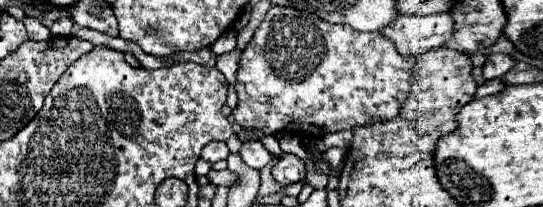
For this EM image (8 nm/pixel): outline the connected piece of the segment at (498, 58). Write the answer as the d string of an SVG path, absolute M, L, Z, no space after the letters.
M496 53L496 55L490 55L486 65L484 65L484 77L486 79L500 79L504 77L512 67L516 65L516 61L508 55L502 55L502 53Z

